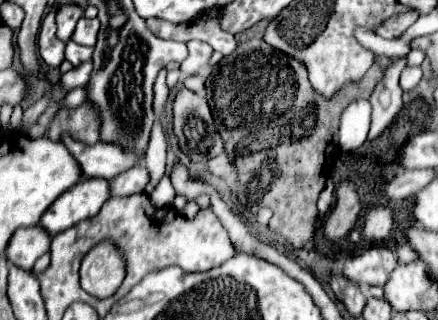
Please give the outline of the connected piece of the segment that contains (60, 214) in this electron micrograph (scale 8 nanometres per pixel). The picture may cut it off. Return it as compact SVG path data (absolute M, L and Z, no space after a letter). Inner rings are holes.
M82 179L60 195L52 207L48 207L38 225L42 225L50 235L56 235L84 219L94 217L108 199L110 187L106 179Z

